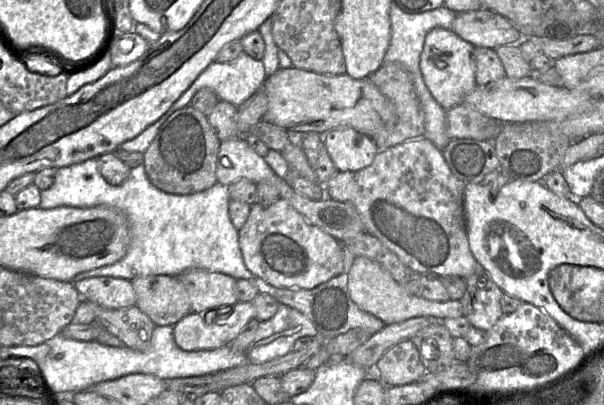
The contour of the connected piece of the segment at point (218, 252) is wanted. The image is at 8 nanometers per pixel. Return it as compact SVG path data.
M90 158L81 163L76 163L69 166L58 168L55 174L55 180L53 184L49 188L42 190L40 194L41 194L41 201L38 207L40 207L41 209L53 209L53 208L57 208L61 206L68 206L68 207L75 207L75 208L89 208L89 207L94 207L98 205L109 205L122 210L126 214L130 223L131 241L130 241L130 245L129 245L127 253L121 260L111 265L107 265L107 266L99 267L90 271L79 273L75 276L73 281L68 281L68 282L74 283L74 281L81 281L83 279L92 278L92 277L100 277L100 276L122 278L126 280L134 280L136 278L154 276L154 275L178 276L182 272L190 270L190 269L202 269L202 270L207 270L211 272L223 273L235 279L251 279L255 277L255 275L247 268L247 266L244 263L243 255L239 246L239 231L234 227L229 215L230 197L228 192L228 186L222 185L219 182L214 184L209 189L206 189L201 192L193 193L193 194L188 194L188 195L169 194L156 188L150 182L150 180L148 179L146 175L144 164L140 164L134 168L131 168L129 177L125 180L125 182L123 182L121 185L114 186L107 183L107 181L101 175L99 167L98 167L97 158Z

